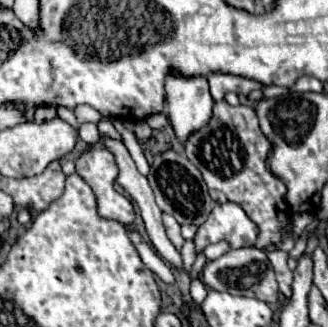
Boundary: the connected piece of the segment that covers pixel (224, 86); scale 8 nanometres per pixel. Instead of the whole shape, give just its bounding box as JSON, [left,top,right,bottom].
[207,72,263,100]

